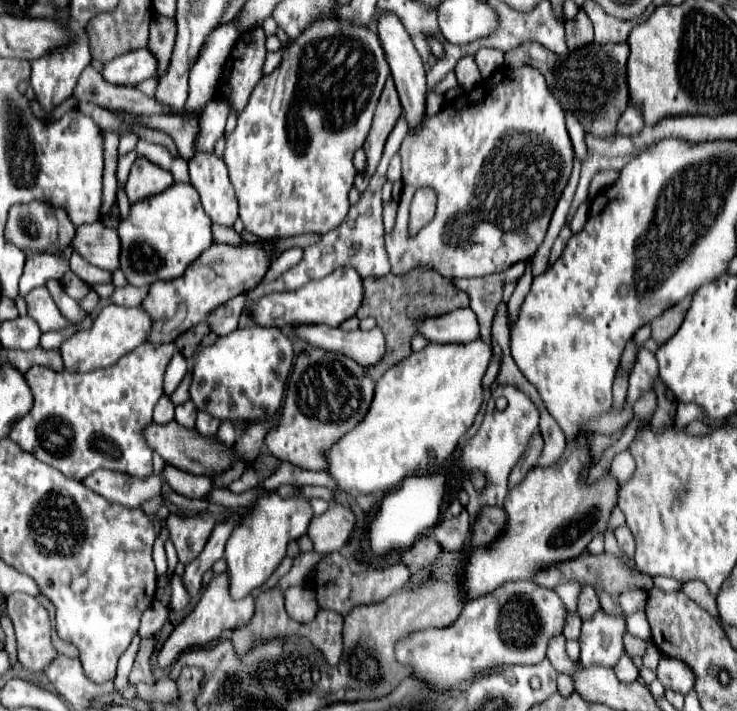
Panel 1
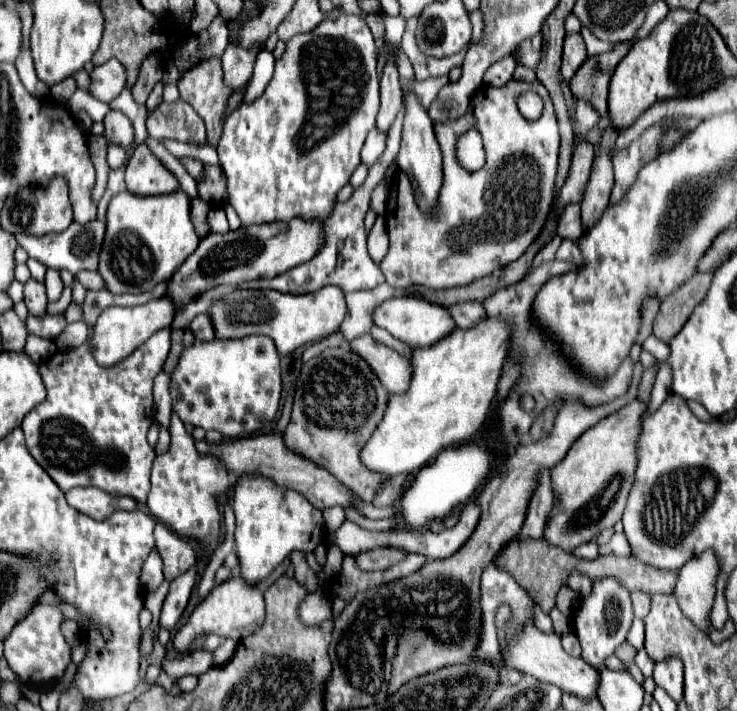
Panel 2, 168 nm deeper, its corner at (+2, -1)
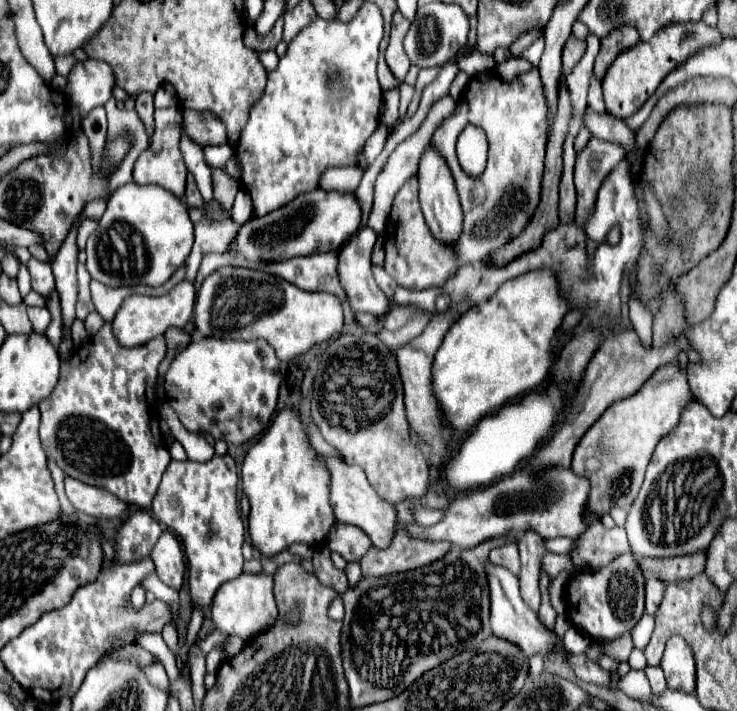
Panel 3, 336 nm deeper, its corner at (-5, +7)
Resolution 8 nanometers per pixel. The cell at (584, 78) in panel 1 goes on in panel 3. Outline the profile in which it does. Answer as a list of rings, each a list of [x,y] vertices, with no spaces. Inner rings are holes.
[[[623,26],[615,32],[611,32],[607,38],[603,38],[603,46],[601,52],[595,60],[595,76],[597,80],[603,80],[603,74],[607,72],[607,68],[613,64],[613,60],[627,48],[635,46],[639,42],[639,34],[635,28],[631,26]]]

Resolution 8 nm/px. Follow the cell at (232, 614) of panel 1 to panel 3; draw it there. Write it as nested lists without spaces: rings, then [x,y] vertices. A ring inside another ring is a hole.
[[[241,574],[235,580],[223,584],[213,598],[213,624],[223,634],[237,634],[243,640],[259,636],[277,618],[277,606],[273,598],[273,578],[267,574]]]

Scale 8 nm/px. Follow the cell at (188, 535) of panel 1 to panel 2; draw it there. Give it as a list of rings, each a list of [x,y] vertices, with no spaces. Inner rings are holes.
[[[156,522],[154,528],[154,540],[156,540],[156,550],[162,558],[162,572],[168,582],[184,574],[188,568],[194,566],[196,554],[194,548],[190,546],[188,540],[176,536],[172,530],[168,530],[164,524]]]

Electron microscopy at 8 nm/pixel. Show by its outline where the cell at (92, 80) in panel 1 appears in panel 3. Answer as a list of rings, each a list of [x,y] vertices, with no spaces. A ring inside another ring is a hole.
[[[181,108],[183,130],[195,144],[227,144],[227,132],[223,122],[211,112],[195,112],[191,108]]]

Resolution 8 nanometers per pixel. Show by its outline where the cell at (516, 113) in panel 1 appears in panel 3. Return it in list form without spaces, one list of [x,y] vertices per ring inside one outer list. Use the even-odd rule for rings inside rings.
[[[531,68],[513,82],[501,80],[495,72],[475,74],[459,100],[459,108],[435,130],[431,144],[445,156],[453,172],[465,218],[457,244],[441,244],[427,228],[418,197],[417,177],[409,178],[397,192],[387,222],[383,268],[397,284],[415,290],[445,286],[461,266],[485,262],[491,252],[509,244],[531,222],[539,206],[547,148],[547,98],[539,70]],[[467,124],[483,128],[489,140],[487,168],[477,178],[465,174],[455,156],[457,136]]]

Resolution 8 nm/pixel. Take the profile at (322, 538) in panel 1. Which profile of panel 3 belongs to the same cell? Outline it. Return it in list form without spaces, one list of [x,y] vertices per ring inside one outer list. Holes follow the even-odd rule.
[[[551,468],[537,476],[531,476],[527,470],[517,470],[489,488],[457,494],[441,522],[429,528],[419,524],[405,524],[405,528],[411,536],[423,536],[423,540],[447,540],[459,548],[473,548],[489,538],[499,538],[507,532],[525,532],[529,528],[537,530],[543,538],[579,538],[585,530],[583,510],[589,494],[587,484],[585,478],[579,478],[565,468]]]

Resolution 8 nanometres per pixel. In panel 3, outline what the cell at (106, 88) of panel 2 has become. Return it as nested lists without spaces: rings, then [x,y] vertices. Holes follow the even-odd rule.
[[[101,60],[79,62],[69,78],[67,78],[67,96],[79,110],[79,118],[83,120],[93,108],[105,106],[105,102],[113,96],[115,74],[111,66]]]

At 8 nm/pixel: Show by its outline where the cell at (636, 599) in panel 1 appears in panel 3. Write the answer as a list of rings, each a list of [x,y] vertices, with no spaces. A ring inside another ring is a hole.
[[[649,578],[647,584],[645,584],[645,612],[655,616],[657,612],[657,606],[661,604],[663,600],[663,590],[665,590],[665,584],[657,578]]]

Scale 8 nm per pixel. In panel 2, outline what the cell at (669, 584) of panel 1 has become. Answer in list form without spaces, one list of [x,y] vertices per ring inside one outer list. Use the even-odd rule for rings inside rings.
[[[712,550],[702,552],[700,556],[688,560],[678,572],[676,598],[682,612],[690,618],[700,632],[708,634],[708,618],[716,598],[716,580],[720,574],[720,564]]]

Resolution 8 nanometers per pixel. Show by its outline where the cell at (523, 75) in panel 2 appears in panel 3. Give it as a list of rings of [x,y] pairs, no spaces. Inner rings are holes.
[[[511,57],[507,61],[496,66],[496,73],[507,82],[512,81],[517,75],[533,68],[533,65],[527,60],[517,57]]]

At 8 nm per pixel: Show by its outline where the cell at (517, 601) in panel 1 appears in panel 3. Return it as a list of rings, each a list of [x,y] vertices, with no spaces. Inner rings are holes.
[[[507,544],[507,546],[501,546],[501,548],[491,550],[489,560],[491,560],[491,564],[495,564],[495,566],[503,566],[503,568],[511,570],[513,574],[519,574],[521,562],[519,562],[517,544]]]

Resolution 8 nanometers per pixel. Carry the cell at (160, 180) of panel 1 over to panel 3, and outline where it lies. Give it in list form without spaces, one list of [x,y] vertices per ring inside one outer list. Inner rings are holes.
[[[159,108],[155,110],[155,132],[151,138],[151,144],[139,154],[135,168],[133,168],[133,180],[137,184],[157,184],[171,194],[183,198],[185,194],[185,178],[187,168],[179,152],[179,136],[181,136],[181,114],[179,108]]]

